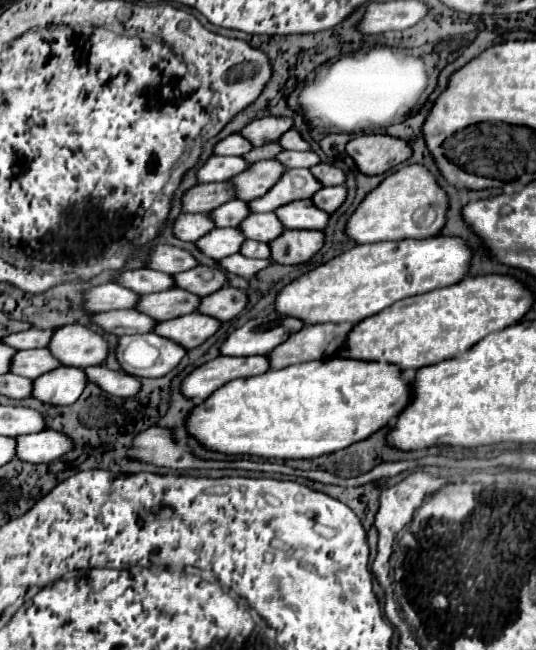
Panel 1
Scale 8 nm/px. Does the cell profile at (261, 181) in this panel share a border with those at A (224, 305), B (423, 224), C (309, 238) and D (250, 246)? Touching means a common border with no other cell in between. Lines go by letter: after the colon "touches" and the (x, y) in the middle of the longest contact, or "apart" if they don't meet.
A: apart
B: apart
C: apart
D: apart

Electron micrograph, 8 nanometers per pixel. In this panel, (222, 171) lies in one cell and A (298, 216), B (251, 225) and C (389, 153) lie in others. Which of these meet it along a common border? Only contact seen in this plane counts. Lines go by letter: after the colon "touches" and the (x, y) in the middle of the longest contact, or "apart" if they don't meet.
A: apart
B: apart
C: apart

